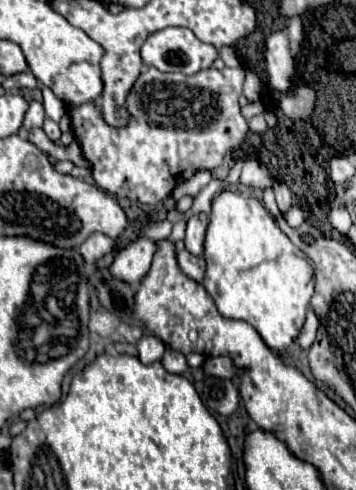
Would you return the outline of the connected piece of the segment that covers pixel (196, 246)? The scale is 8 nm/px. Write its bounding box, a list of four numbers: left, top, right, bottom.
[184,213,208,255]

